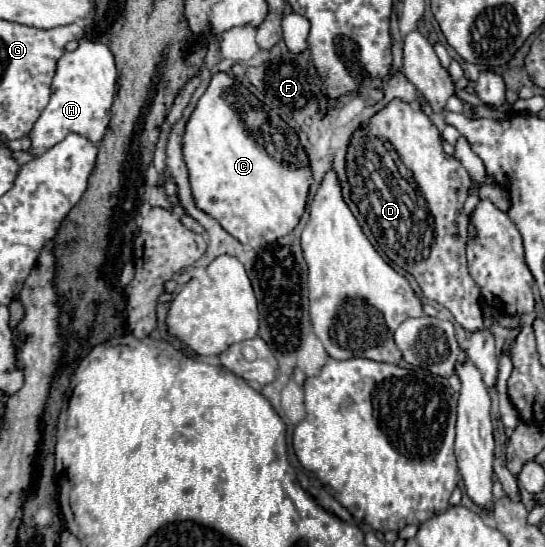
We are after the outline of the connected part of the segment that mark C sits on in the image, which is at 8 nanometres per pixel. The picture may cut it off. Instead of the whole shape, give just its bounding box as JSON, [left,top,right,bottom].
[181,72,313,248]

